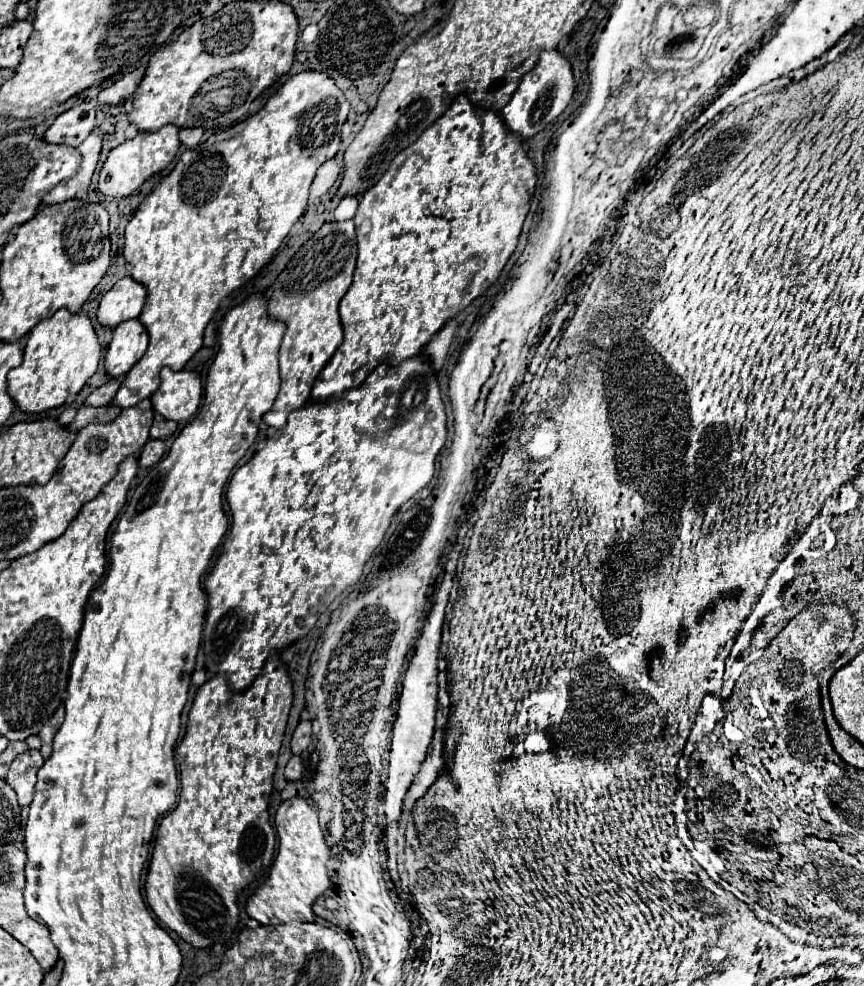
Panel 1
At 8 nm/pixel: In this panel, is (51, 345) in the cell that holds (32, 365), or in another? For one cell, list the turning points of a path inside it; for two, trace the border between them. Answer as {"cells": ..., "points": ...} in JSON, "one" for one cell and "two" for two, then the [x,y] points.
{"cells":"one","points":[[31,359]]}

